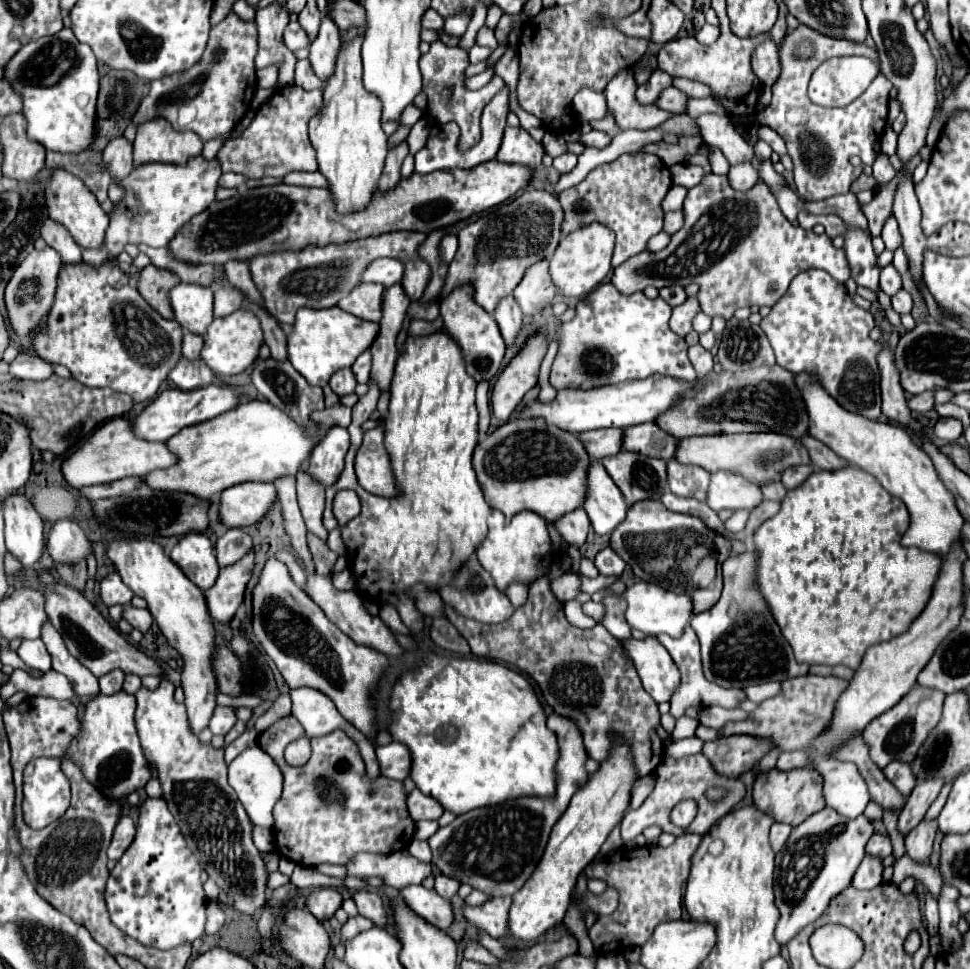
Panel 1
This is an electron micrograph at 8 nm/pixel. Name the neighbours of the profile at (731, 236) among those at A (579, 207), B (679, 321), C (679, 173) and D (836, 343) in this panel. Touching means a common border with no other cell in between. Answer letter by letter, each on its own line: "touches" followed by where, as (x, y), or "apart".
A: touches (628, 258)
B: touches (698, 302)
C: touches (696, 184)
D: touches (808, 270)

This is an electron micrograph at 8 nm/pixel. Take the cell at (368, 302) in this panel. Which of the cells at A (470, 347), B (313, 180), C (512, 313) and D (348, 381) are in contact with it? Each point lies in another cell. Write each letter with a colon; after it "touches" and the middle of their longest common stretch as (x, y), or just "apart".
A: apart
B: apart
C: apart
D: apart

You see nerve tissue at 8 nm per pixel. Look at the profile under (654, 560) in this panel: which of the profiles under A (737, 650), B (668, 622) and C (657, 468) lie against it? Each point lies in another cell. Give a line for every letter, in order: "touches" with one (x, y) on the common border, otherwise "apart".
A: touches (720, 593)
B: touches (671, 591)
C: touches (644, 499)

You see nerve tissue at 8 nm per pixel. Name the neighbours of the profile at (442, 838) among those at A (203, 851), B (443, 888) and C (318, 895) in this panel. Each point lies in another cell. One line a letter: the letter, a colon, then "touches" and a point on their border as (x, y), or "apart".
A: apart
B: touches (450, 876)
C: apart

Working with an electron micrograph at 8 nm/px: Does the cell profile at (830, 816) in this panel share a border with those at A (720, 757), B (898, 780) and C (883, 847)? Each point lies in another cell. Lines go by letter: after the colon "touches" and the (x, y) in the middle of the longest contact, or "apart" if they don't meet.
A: apart
B: apart
C: touches (866, 843)

